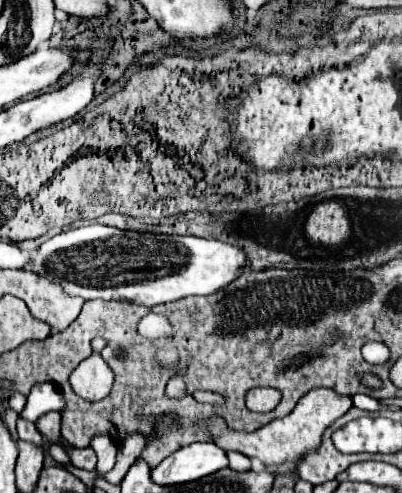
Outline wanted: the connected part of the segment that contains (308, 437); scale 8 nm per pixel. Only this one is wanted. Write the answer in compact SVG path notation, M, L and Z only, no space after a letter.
M314 388L296 404L292 414L288 414L286 418L272 420L270 424L266 424L264 428L260 428L252 434L228 432L228 428L224 428L224 420L220 420L220 418L212 418L210 424L212 424L212 432L216 432L214 442L220 448L224 448L226 452L234 450L234 452L240 452L248 458L258 458L262 464L266 464L270 468L272 466L278 468L278 466L286 466L286 464L290 464L294 468L300 460L304 460L304 456L308 456L320 448L324 430L334 420L344 416L350 408L352 408L352 398L340 396L328 388Z

